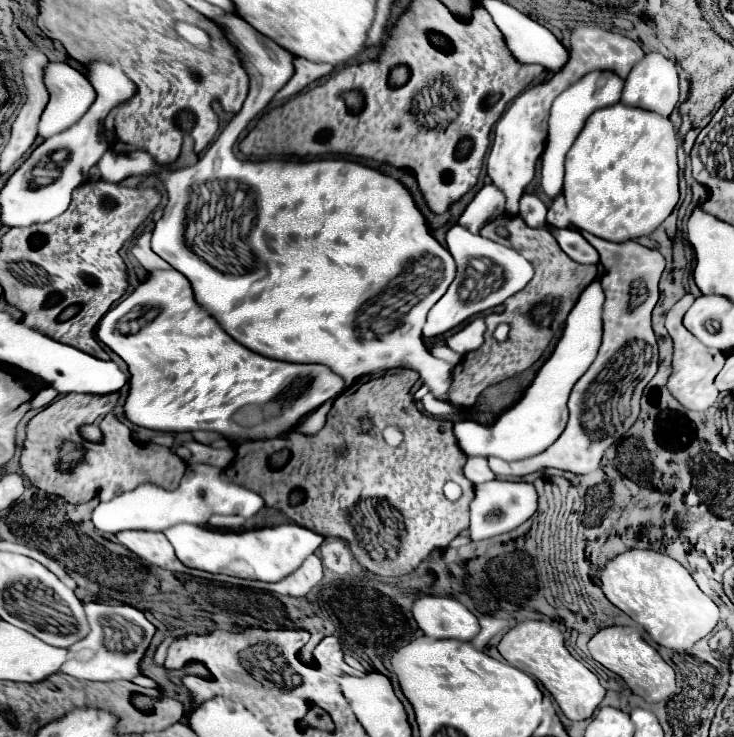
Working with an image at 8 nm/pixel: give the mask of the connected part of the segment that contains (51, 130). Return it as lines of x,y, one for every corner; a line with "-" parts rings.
51,62
47,66
45,86
47,86
51,98
49,98
49,104
47,104
47,108
41,116
41,122
39,122
39,136
49,138
53,134
59,134
59,132
71,128
81,118
81,114
85,114
89,110
89,106
95,100
95,90
79,70
75,70
73,66
65,64
65,62

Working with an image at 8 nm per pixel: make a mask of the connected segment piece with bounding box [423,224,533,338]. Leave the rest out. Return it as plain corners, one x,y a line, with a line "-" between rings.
451,226
447,230
447,248
453,254
457,262
457,276
451,282
445,296
429,310
423,336
435,338
451,328
459,326
467,318
481,314
485,310
491,310
495,306
501,306
509,296
517,294
527,286
527,282
533,278
533,266
523,260
523,264
509,264
509,248
487,240
483,236
471,234
463,226

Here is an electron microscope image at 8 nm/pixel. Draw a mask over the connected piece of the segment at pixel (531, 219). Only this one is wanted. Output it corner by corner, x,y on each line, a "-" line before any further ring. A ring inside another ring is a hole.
524,193
519,200
519,215
531,228
547,226
547,206
536,195

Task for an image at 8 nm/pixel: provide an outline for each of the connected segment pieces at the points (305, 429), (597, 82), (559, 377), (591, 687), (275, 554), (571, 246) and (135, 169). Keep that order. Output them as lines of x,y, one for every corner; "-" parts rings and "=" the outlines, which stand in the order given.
336,398
328,400
325,404
322,404
317,410
309,414
303,423
295,426
290,432
303,433
306,435
313,435
317,433
326,422
327,413
331,409
331,406
=
591,72
583,76
579,82
569,86
565,92
561,92
551,106
551,116
549,116
549,130
547,130
547,142
541,154
541,186
547,196
557,196
563,186
563,162
565,154
573,146
575,138
585,126
585,120
599,108
607,108
619,102
623,90
623,80
617,74
611,72
=
595,280
591,282
579,302
569,312
565,320
563,334
555,344
551,356
543,362
539,372
535,374
529,388
523,392
521,400
497,416
493,424
481,424
475,420
459,420
455,422
455,434
461,450
467,456
483,456
483,458
503,458
503,460
523,460
547,450
567,424
567,400
573,384
585,374
585,370
595,360
601,342
601,308
603,308
603,288
=
519,622
503,636
497,650
509,664
541,680
541,684
553,694
559,708
569,720
587,720
605,696
605,688
599,684
599,678
589,668
585,668
577,658
571,656
571,652
565,648
563,634
547,622
=
177,524
163,532
175,548
175,556
189,568
217,572
237,578
279,582
299,568
299,564
321,546
323,536
299,524
281,524
245,532
223,532
195,524
=
551,228
551,234
557,240
557,244
561,246
561,250
575,262
579,264
597,264
599,262
599,254
593,246
589,246
585,242
585,238
571,228
559,230
559,228
=
109,150
97,166
105,182
121,182
129,176
155,176
157,162
147,152
115,154

